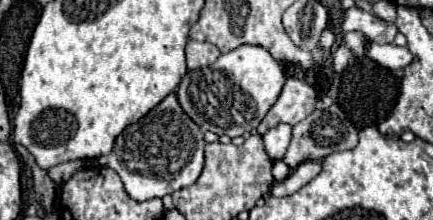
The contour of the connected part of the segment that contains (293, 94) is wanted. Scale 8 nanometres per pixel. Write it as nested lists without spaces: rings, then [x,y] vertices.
[[[286,79],[278,101],[272,105],[272,109],[258,125],[258,133],[264,135],[268,129],[276,127],[278,123],[296,125],[298,121],[306,119],[314,111],[316,99],[318,99],[318,93],[308,81]]]

